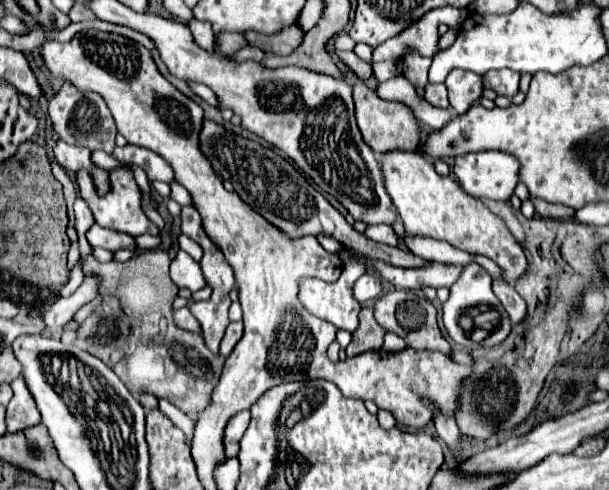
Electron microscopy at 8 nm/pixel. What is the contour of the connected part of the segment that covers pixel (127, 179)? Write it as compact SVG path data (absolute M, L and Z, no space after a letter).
M80 170L76 174L76 180L78 180L78 188L80 188L80 196L88 202L96 222L104 228L112 228L112 230L118 230L118 232L124 232L124 234L130 234L130 236L140 236L140 234L154 234L158 236L158 226L148 220L148 216L142 212L140 208L140 190L138 190L138 184L132 176L132 172L128 170L112 170L110 172L110 182L112 182L112 188L106 196L98 196L94 192L94 184L92 184L92 178L90 174L86 174L86 170Z

